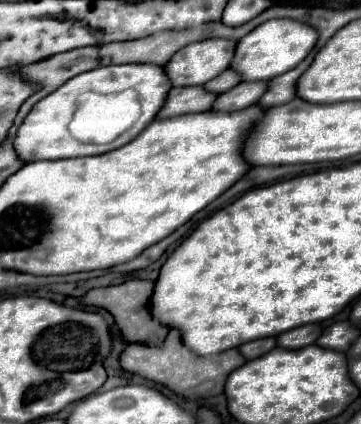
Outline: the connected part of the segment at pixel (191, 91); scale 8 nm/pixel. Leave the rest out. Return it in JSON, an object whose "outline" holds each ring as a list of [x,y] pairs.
{"outline":[[[179,86],[171,88],[165,106],[157,114],[157,118],[171,118],[179,114],[191,114],[199,110],[211,110],[217,94],[211,94],[203,86]]]}

